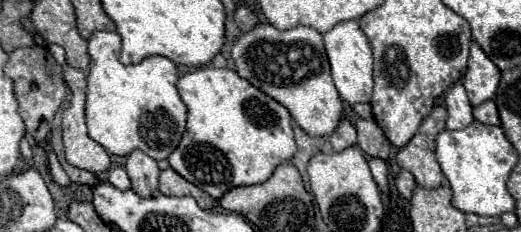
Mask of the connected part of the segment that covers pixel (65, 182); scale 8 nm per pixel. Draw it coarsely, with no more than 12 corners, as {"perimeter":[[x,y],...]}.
{"perimeter":[[48,153],[50,171],[58,185],[68,187],[70,177],[56,159],[56,153]]}

